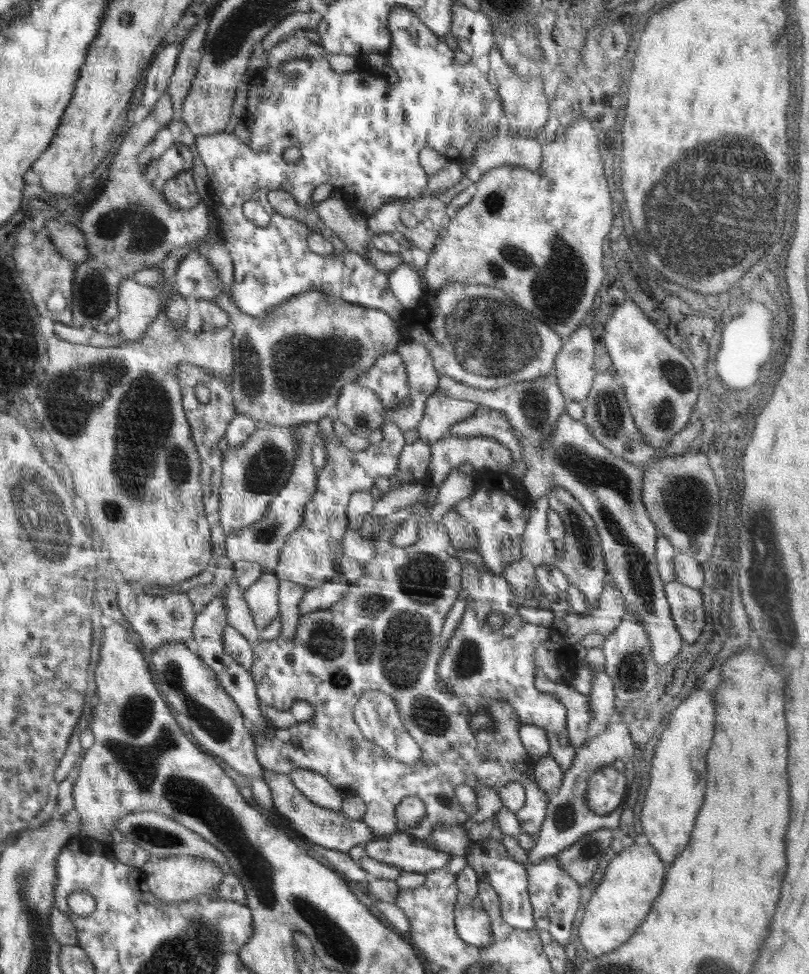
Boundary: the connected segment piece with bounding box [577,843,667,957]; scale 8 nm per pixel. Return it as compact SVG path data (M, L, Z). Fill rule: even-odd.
M634 843L619 852L608 863L602 882L596 887L594 894L586 903L582 917L579 918L581 921L577 928L579 947L584 947L588 952L593 952L599 957L624 944L650 912L654 900L661 893L666 873L667 864L660 860L655 848L650 844L637 845Z

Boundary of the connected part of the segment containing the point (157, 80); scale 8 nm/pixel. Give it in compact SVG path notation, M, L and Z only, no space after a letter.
M174 42L166 44L154 57L154 62L147 69L146 87L140 106L144 106L148 113L157 106L157 102L168 92L169 82L173 71L176 70L180 44Z

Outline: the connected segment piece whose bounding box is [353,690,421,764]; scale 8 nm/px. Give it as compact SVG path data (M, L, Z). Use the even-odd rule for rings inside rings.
M365 690L362 696L359 696L358 704L354 706L353 719L361 728L364 738L382 746L390 758L404 764L417 763L421 755L421 748L405 729L392 696L379 690Z

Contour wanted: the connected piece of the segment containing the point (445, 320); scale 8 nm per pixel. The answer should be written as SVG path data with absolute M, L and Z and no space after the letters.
M451 282L442 288L429 288L427 284L419 306L414 310L406 310L404 318L397 324L402 340L412 339L426 346L438 377L450 376L480 390L496 390L546 376L553 369L556 355L564 343L553 328L542 324L534 314L514 302L505 292L484 284Z

